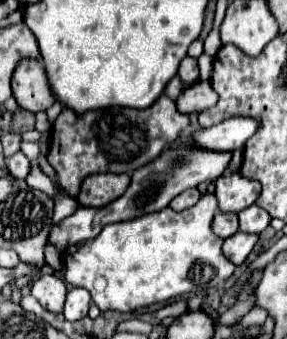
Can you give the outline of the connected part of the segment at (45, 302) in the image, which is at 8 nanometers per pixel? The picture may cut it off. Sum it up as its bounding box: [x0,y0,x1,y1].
[30,275,66,313]

